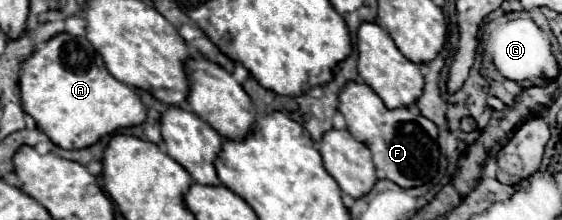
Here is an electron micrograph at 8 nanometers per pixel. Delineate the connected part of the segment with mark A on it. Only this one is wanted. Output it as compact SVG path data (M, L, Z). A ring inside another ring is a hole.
M59 33L43 49L37 49L21 63L21 103L37 127L63 149L83 149L119 127L133 127L145 121L147 109L139 95L117 81L103 67L99 53L85 37Z

